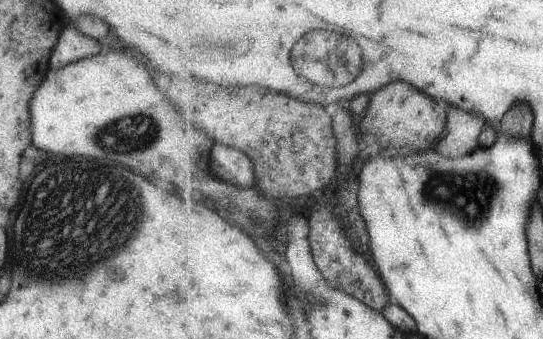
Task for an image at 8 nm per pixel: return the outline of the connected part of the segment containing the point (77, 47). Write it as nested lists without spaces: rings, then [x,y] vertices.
[[[63,27],[49,55],[48,69],[59,69],[71,61],[79,61],[99,53],[100,44],[71,27]]]

